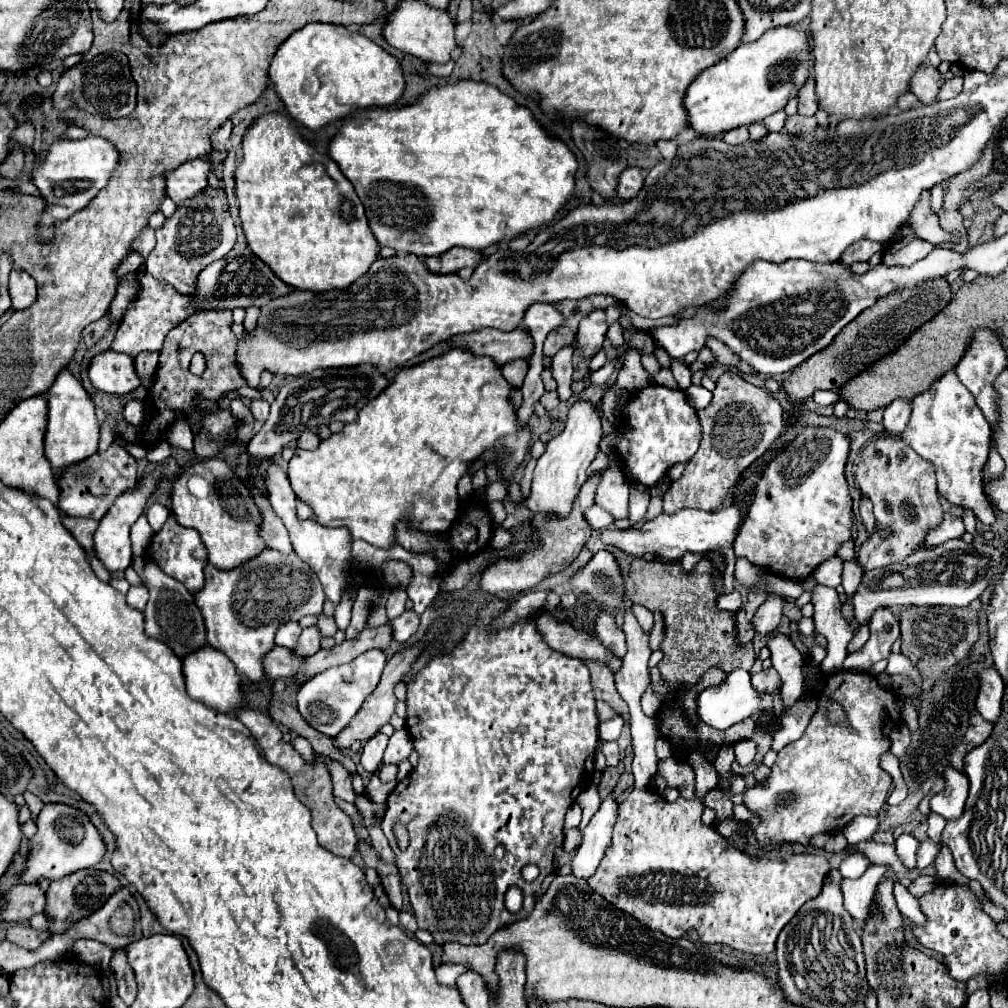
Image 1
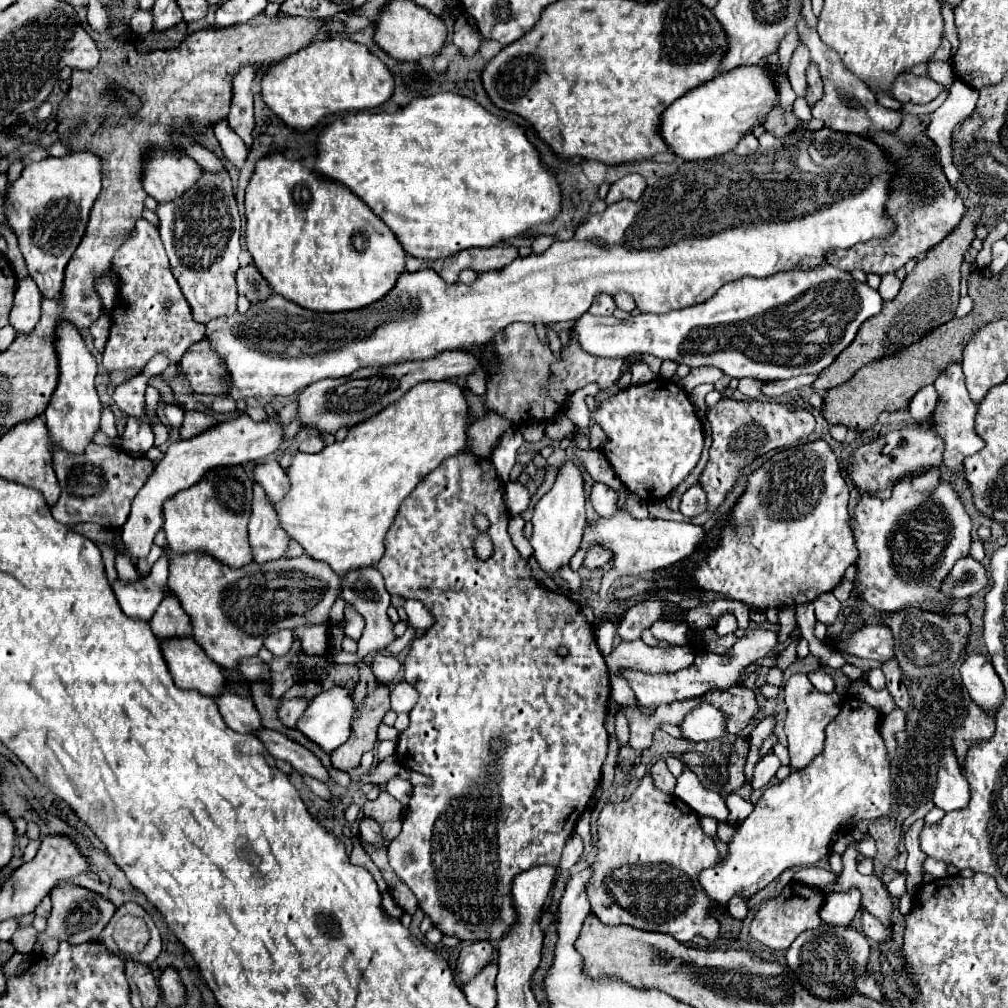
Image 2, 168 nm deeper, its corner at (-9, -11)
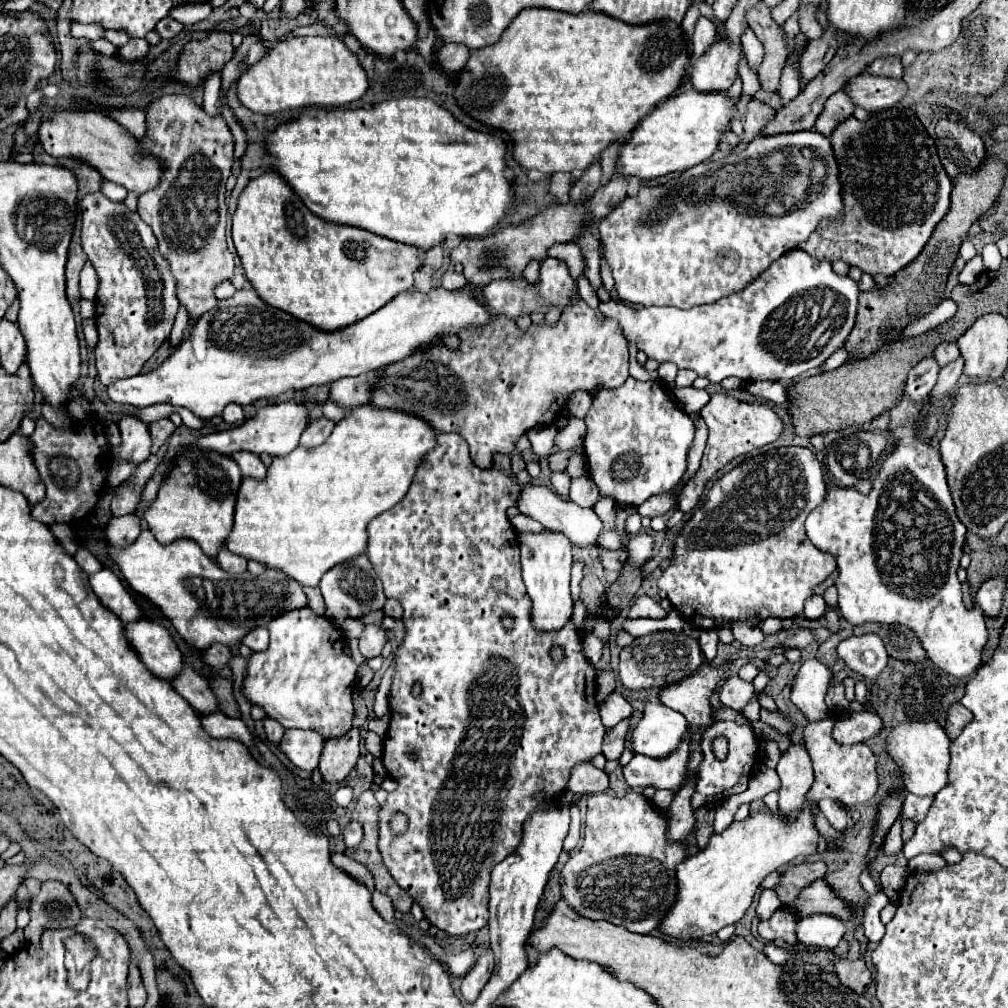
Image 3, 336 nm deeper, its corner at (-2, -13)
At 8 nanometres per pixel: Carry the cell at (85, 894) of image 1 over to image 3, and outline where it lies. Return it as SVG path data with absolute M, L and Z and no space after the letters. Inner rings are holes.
M46 881L36 895L30 899L30 923L24 929L26 943L38 945L44 929L68 929L82 921L82 911L68 891L66 885L58 881Z

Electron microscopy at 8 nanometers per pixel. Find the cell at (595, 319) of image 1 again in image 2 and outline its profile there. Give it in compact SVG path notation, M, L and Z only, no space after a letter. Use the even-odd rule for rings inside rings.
M599 295L589 307L591 315L611 315L615 311L615 301L611 295Z

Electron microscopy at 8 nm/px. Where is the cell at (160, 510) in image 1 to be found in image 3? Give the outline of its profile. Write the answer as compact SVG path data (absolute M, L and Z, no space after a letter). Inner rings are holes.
M102 569L100 573L90 575L90 585L98 595L98 599L110 611L114 611L124 623L132 623L144 617L142 607L136 603L132 593L124 587L120 577L116 577L116 573L112 573L110 569Z

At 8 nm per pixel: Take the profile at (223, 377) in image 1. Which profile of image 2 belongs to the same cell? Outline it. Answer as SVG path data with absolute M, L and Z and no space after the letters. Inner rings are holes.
M207 339L189 347L189 351L183 355L179 365L187 373L189 381L197 383L197 391L225 395L227 383L221 381L221 377L225 377L225 365L211 349Z

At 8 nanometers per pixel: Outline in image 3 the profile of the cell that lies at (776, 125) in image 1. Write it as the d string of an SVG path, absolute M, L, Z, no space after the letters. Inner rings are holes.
M752 29L746 35L746 39L742 39L742 47L744 47L744 55L746 55L746 61L748 61L750 69L752 71L758 71L758 67L762 65L762 59L764 59L764 47L756 39L756 35L754 35Z

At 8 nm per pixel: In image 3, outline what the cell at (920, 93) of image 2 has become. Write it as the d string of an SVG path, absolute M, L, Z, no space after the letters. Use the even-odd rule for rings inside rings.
M860 73L858 77L852 77L846 87L852 101L868 111L890 109L898 105L902 97L908 93L908 85L902 79L874 77L868 73Z

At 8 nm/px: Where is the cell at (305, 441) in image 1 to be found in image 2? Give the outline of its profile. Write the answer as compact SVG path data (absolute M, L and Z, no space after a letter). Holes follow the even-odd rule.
M315 435L315 437L305 439L305 441L299 445L299 451L303 451L303 453L319 453L323 447L325 447L325 445L323 445L323 439L321 439L319 435Z

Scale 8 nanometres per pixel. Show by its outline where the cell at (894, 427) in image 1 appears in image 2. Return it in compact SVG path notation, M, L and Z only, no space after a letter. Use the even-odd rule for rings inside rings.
M925 385L925 387L921 387L921 391L917 391L917 395L909 403L911 417L917 423L927 423L933 415L935 405L937 405L937 391L933 385Z

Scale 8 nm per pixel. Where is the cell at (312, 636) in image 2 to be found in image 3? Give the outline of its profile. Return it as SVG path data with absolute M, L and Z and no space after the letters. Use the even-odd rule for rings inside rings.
M310 607L282 613L282 617L270 623L268 631L268 651L254 653L248 659L244 681L246 697L284 727L318 729L324 739L346 733L354 717L352 691L356 663L344 653L344 633L334 629L326 617L316 615Z

